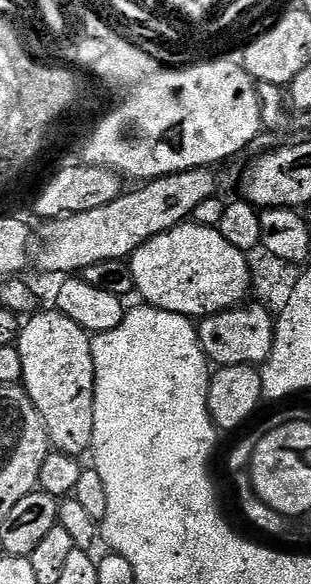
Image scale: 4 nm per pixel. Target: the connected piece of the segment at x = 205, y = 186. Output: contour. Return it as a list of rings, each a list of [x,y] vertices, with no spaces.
[[[212,167],[192,168],[186,172],[176,172],[158,180],[148,181],[142,192],[126,191],[119,198],[107,202],[107,206],[98,206],[95,210],[80,212],[59,220],[48,221],[41,232],[41,253],[36,253],[35,260],[41,263],[45,272],[65,272],[61,274],[81,274],[87,266],[95,266],[95,262],[111,262],[125,260],[133,252],[147,243],[151,238],[163,234],[177,225],[186,223],[192,217],[195,206],[199,202],[207,202],[218,195],[217,176]]]

